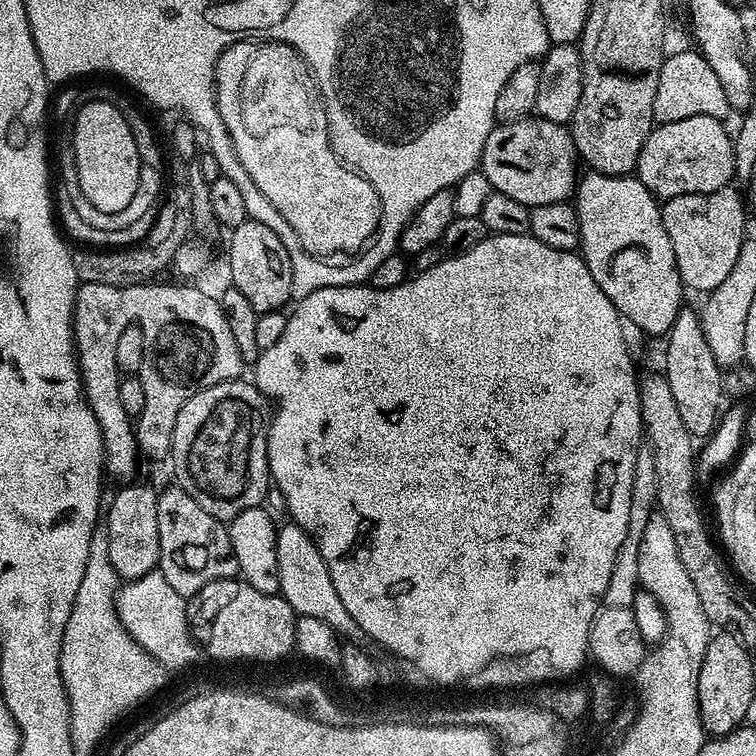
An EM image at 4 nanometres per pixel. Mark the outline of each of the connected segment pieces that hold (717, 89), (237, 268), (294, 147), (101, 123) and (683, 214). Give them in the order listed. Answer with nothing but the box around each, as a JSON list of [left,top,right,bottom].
[[654,51,730,124],[228,219,292,314],[216,38,380,258],[72,98,142,210],[660,187,748,294]]

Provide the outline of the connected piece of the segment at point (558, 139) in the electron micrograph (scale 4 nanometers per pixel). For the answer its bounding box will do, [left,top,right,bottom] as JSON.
[479,114,578,210]

